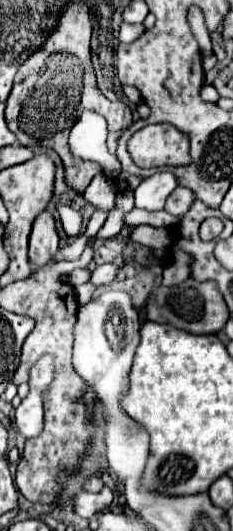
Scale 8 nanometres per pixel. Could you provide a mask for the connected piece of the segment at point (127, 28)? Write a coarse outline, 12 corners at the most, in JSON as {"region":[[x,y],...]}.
{"region":[[120,25],[120,41],[132,43],[144,33],[144,25]]}

